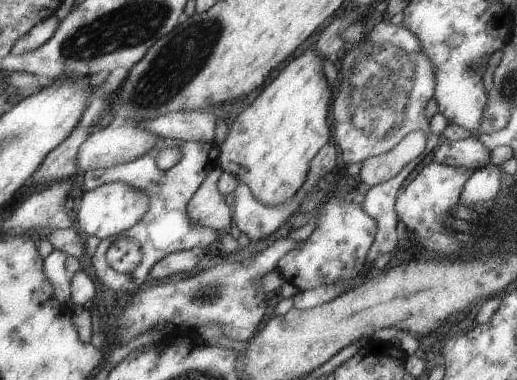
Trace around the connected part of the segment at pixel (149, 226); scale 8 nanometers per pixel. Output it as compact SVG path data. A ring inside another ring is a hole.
M159 137L154 146L143 156L135 161L113 166L107 169L88 169L83 173L81 180L84 191L97 189L106 183L123 182L131 187L137 188L150 201L150 208L145 214L147 220L137 222L124 234L117 234L110 238L105 238L100 242L96 254L89 258L90 264L95 269L97 280L117 292L135 292L140 290L140 286L147 280L151 268L169 254L190 250L195 247L207 248L210 244L220 240L221 236L210 227L203 227L194 224L188 216L187 206L197 192L199 186L205 181L207 174L218 166L220 148L215 142L205 143L202 141L179 141L178 146L183 153L183 157L173 168L166 172L159 170L155 158L160 150L173 142L167 137ZM133 239L143 253L141 263L131 274L119 274L107 264L106 253L111 244L115 241Z

